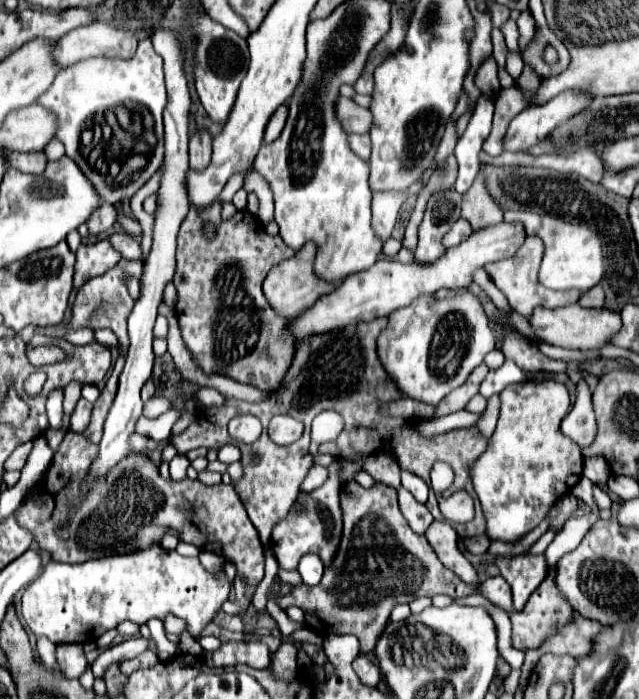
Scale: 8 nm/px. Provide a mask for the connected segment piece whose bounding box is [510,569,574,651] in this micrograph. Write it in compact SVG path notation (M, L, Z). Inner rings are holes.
M554 569L548 573L548 579L544 579L544 583L540 583L540 587L532 593L532 599L528 599L524 609L514 611L510 615L510 619L512 619L512 645L520 651L538 649L542 645L542 641L556 635L556 631L560 631L564 625L568 625L574 619L572 605L568 603L568 599L564 599L564 595L560 595L560 589L556 587Z

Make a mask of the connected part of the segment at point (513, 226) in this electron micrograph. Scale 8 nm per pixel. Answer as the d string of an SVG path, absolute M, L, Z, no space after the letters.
M498 223L484 229L474 231L464 243L446 249L444 257L432 263L418 263L412 261L408 265L394 263L394 261L376 261L370 269L348 275L330 295L320 297L310 311L306 311L300 319L296 319L292 331L296 333L296 341L306 335L316 335L332 329L346 327L350 323L370 321L374 317L390 315L394 309L410 305L418 295L434 293L442 287L470 287L472 275L476 269L484 267L486 263L500 261L512 257L520 243L524 243L526 233L520 223Z

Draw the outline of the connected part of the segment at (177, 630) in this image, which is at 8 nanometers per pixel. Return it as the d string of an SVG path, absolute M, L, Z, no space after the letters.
M166 615L166 619L164 619L164 629L166 629L166 633L180 635L180 633L186 629L186 625L184 625L182 619L178 619L178 617L174 617L174 615Z

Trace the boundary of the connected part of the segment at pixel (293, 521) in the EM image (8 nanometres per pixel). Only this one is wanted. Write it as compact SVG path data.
M340 461L332 463L332 475L324 483L324 487L312 493L300 493L296 505L288 511L288 515L278 521L272 529L272 551L284 569L294 569L298 559L306 553L316 553L324 567L332 565L340 549L340 535L342 535L342 509L340 509L340 483L342 483L342 465Z

